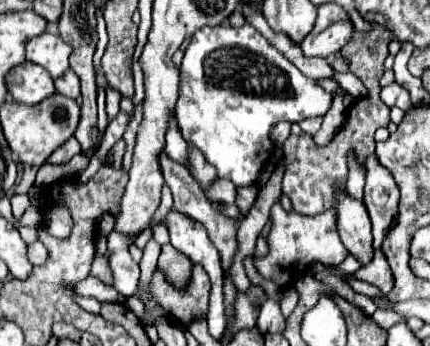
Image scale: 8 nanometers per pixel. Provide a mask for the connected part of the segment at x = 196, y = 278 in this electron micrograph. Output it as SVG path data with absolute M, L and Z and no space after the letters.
M201 265L193 267L191 283L183 291L173 289L167 281L163 281L163 275L159 275L159 271L153 273L151 281L153 281L151 287L153 287L153 295L155 295L157 303L163 307L163 311L171 313L185 327L189 327L191 321L207 315L211 283L209 283L209 277L205 275L205 271L201 269Z

